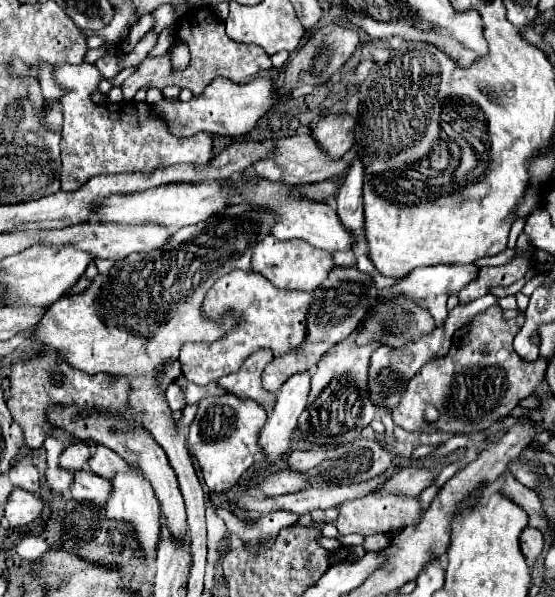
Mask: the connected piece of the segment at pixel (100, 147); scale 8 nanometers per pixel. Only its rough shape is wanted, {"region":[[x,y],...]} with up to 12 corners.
{"region":[[57,64],[61,190],[211,160],[147,102],[93,104],[93,64]]}

